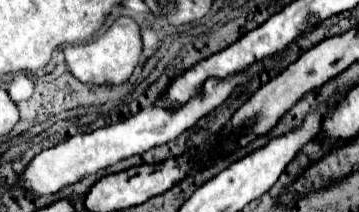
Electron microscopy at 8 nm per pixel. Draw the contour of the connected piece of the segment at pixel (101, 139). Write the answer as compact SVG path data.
M264 60L250 64L248 68L228 76L228 78L210 78L202 84L200 92L194 94L186 104L178 104L174 108L168 106L150 106L146 110L136 112L134 116L120 120L116 124L110 124L106 128L94 130L90 134L78 134L72 136L68 140L64 140L62 144L48 148L44 152L40 152L38 156L34 156L34 160L28 164L28 168L22 172L22 188L30 188L32 194L42 196L42 194L54 194L58 192L62 186L78 182L80 178L98 172L100 168L108 168L110 164L116 164L124 158L136 156L136 154L144 154L150 148L162 146L166 142L176 140L182 132L190 130L192 126L196 126L196 122L204 116L208 116L214 108L218 108L232 92L236 86L246 84L254 74L260 74L260 70L264 68L262 64Z

